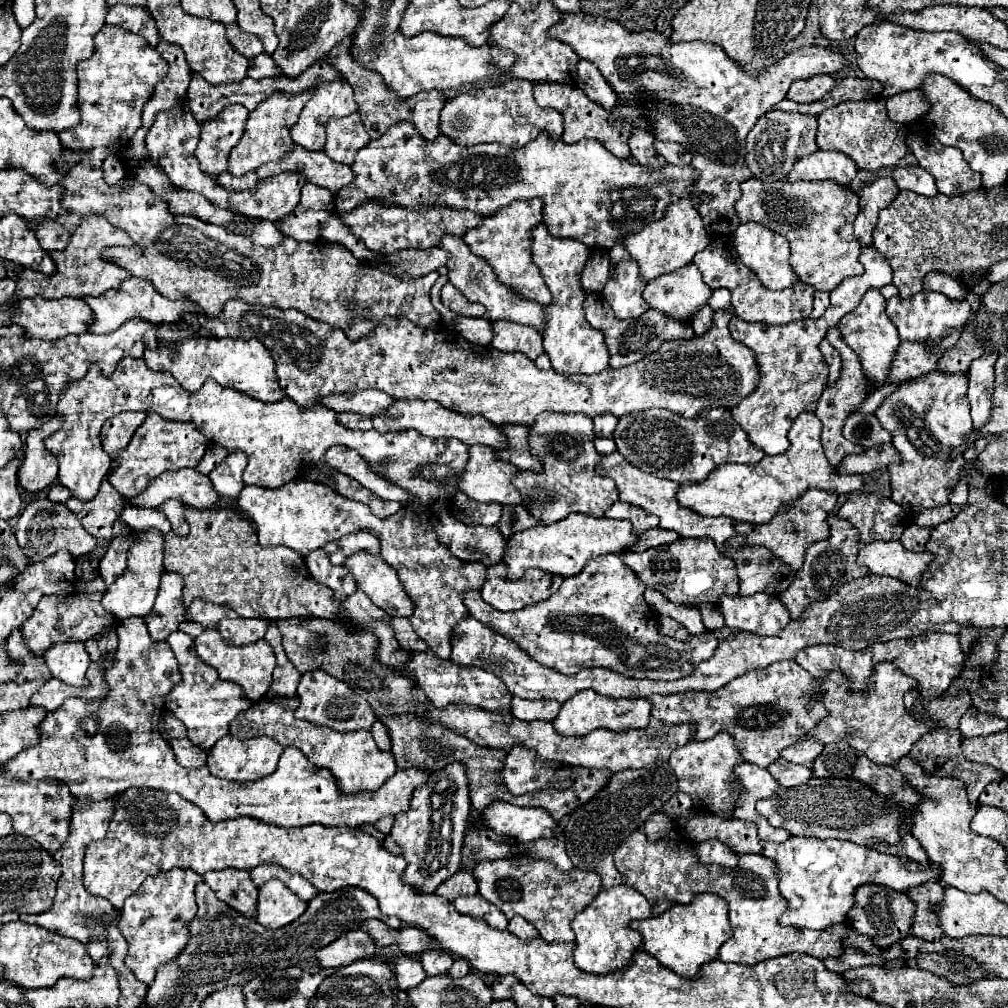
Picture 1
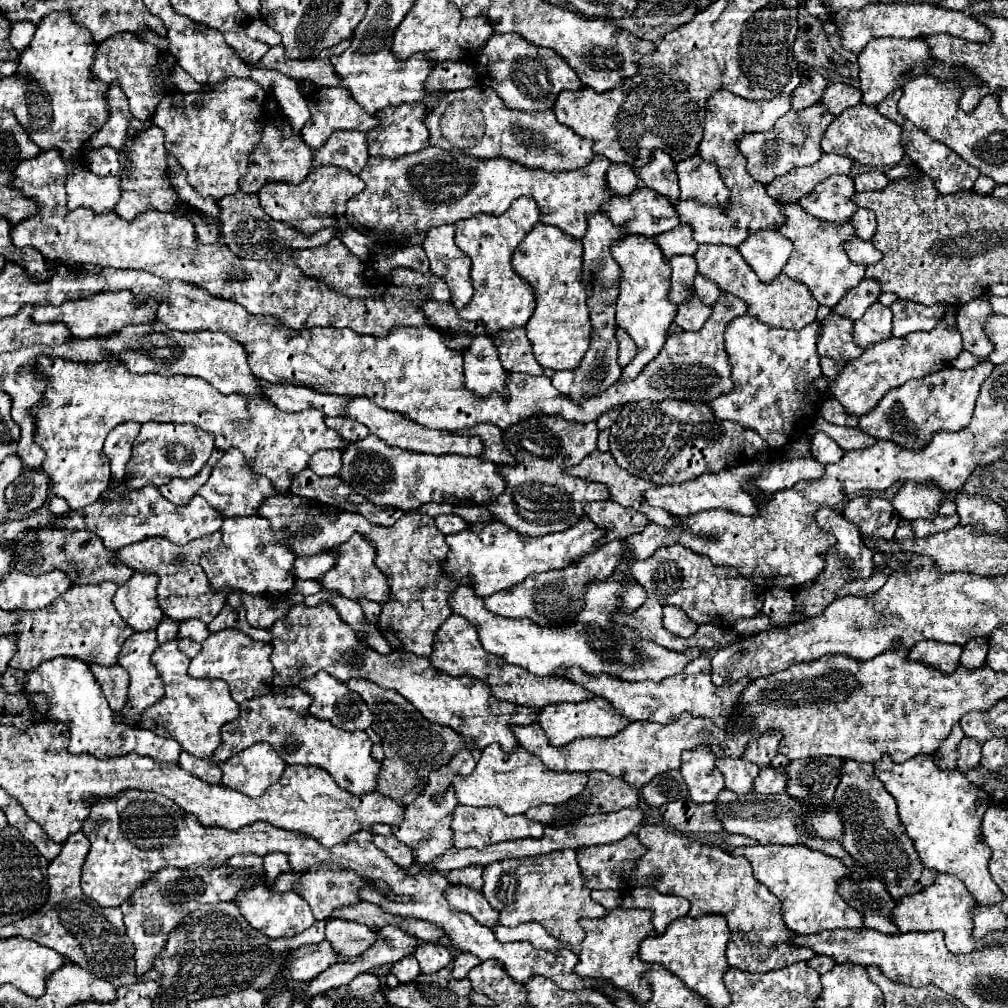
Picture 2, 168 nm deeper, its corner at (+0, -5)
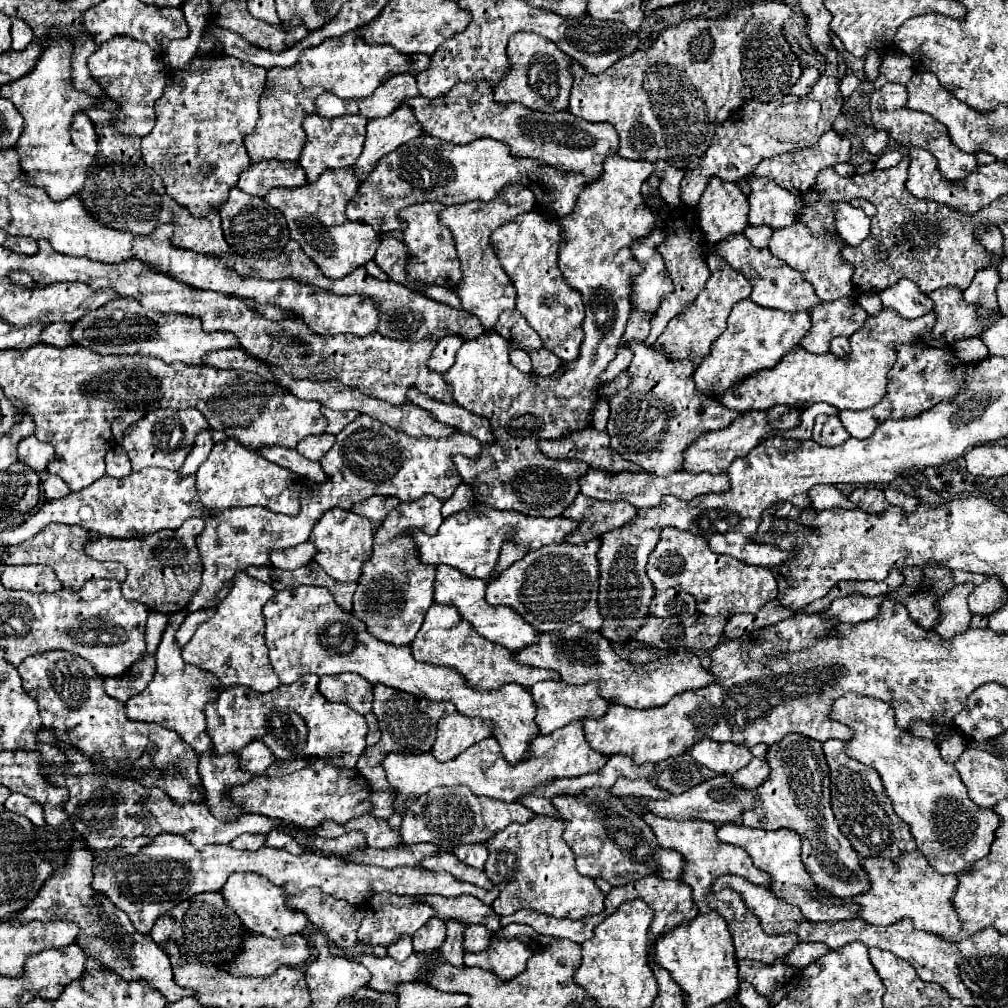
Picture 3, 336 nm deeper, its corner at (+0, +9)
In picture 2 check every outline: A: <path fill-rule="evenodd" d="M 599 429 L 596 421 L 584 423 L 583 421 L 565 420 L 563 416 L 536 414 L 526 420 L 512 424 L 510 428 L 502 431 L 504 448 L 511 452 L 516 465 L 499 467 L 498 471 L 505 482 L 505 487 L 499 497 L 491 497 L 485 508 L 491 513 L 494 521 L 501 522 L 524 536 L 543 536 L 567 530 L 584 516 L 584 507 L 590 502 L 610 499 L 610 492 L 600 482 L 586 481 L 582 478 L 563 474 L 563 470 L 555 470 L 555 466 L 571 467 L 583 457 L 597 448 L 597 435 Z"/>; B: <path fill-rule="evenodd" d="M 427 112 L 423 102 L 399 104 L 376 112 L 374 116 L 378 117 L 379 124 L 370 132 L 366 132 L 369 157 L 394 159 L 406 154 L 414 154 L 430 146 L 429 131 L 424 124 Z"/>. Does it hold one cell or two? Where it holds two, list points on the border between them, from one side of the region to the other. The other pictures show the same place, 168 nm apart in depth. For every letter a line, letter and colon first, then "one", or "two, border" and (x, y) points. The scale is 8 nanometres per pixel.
A: one
B: one

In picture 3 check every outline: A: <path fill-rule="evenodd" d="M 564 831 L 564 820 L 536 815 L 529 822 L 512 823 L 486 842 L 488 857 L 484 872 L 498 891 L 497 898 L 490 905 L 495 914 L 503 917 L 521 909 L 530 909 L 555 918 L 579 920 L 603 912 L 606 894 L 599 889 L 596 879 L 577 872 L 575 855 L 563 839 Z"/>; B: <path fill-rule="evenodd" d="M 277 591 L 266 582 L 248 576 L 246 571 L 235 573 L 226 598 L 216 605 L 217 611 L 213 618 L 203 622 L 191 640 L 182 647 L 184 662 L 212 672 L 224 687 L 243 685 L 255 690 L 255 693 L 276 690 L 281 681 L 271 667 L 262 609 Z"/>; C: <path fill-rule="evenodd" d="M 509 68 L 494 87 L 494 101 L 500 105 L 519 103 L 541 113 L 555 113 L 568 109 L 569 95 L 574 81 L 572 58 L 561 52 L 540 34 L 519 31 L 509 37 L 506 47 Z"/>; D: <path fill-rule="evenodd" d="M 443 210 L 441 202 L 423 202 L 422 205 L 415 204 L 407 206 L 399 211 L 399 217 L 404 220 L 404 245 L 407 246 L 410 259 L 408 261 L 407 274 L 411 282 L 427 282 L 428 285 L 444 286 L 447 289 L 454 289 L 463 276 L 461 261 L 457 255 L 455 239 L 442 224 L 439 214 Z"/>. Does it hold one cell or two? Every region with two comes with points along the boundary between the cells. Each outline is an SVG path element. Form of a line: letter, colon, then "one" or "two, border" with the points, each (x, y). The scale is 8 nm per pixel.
A: one
B: one
C: one
D: one

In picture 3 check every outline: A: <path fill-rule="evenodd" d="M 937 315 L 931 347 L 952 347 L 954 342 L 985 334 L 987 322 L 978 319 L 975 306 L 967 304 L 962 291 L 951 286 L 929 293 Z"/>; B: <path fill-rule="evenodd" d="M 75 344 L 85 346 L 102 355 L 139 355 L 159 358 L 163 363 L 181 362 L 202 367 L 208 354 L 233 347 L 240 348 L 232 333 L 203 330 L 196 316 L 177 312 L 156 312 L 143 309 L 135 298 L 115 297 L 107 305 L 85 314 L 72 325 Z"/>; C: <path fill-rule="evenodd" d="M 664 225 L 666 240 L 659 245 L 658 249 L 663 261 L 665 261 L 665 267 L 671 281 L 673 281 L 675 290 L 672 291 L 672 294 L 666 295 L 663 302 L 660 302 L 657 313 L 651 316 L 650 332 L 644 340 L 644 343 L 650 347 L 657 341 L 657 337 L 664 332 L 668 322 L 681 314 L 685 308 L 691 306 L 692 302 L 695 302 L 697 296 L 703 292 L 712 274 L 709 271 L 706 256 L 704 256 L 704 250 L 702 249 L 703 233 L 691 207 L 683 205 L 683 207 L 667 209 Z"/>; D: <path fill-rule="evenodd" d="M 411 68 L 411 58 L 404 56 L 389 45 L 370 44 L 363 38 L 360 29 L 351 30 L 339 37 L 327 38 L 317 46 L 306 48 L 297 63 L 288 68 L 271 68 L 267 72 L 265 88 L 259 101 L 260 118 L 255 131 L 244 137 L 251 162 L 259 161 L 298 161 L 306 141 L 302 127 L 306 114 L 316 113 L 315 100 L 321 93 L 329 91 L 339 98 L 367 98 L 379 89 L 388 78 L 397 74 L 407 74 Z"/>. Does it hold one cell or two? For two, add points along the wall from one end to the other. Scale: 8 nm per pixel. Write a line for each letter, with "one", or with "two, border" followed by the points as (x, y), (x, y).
A: one
B: one
C: one
D: one

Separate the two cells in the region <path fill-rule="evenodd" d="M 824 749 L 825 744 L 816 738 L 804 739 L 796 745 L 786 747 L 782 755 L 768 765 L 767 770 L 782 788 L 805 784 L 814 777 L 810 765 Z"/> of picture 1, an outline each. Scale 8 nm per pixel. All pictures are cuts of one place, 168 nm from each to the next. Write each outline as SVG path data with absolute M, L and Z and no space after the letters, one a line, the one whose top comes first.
M814 737L804 739L796 745L786 747L780 757L786 759L790 763L798 763L798 765L810 766L818 755L823 753L825 744L820 743Z
M778 757L774 763L768 765L767 770L782 788L805 784L814 777L810 766L790 763L783 757Z

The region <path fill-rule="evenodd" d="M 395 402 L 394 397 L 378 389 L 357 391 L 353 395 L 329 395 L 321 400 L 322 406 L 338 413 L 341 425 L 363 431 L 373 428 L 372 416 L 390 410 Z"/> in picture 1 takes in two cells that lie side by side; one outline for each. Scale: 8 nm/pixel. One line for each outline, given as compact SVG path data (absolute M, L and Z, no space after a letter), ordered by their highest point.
M378 389L357 391L353 395L329 395L321 400L322 406L329 410L341 412L354 412L369 417L385 413L394 407L396 399Z
M341 412L338 413L337 420L347 429L368 431L368 429L373 428L372 417L360 415L360 413Z

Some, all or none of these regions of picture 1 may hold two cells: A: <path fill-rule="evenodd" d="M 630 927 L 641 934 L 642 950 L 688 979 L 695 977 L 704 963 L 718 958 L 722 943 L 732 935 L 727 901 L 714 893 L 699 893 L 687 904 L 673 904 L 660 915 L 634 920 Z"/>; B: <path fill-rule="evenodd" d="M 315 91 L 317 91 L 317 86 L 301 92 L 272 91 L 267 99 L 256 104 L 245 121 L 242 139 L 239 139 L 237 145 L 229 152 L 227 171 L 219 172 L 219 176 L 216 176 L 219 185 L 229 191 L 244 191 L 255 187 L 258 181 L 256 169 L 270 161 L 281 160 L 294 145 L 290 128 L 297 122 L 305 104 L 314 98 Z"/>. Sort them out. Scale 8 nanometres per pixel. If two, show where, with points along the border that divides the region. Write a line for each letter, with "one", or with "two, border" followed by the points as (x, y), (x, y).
A: one
B: two, border (226, 171), (238, 175), (251, 170), (255, 171)

